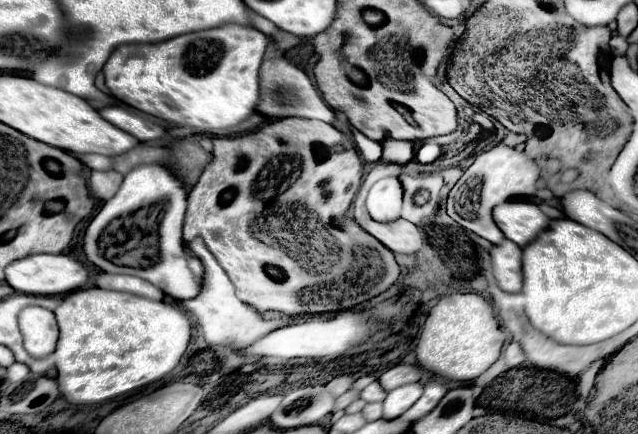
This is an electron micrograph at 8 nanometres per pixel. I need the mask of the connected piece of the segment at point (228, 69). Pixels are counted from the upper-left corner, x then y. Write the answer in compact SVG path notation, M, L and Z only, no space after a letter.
M221 26L157 44L121 44L103 66L115 98L155 118L203 130L247 120L259 102L259 66L267 36L247 26Z

